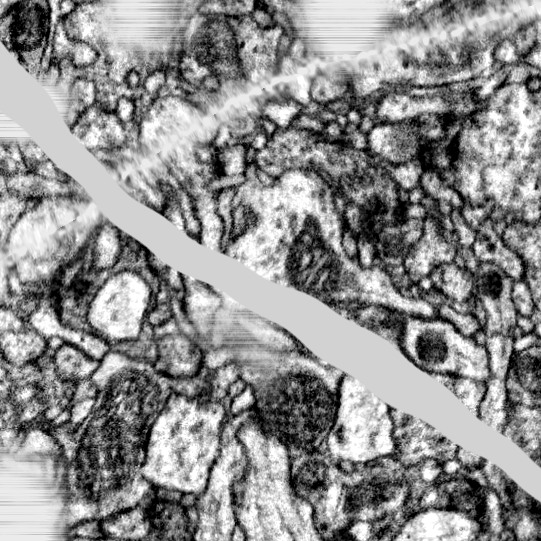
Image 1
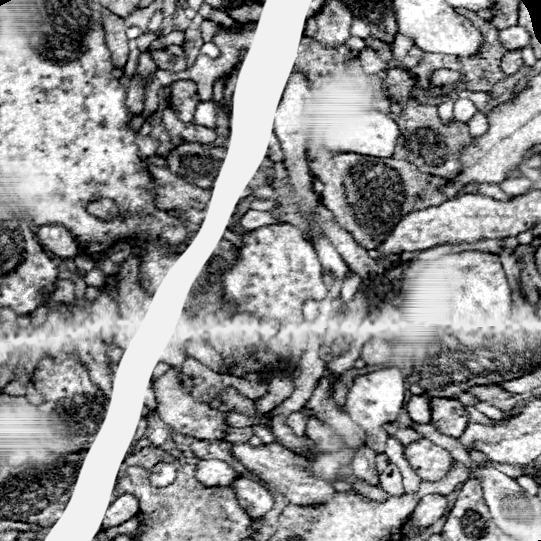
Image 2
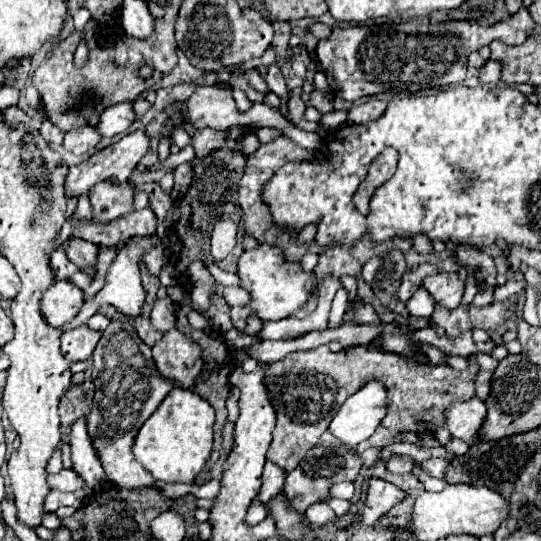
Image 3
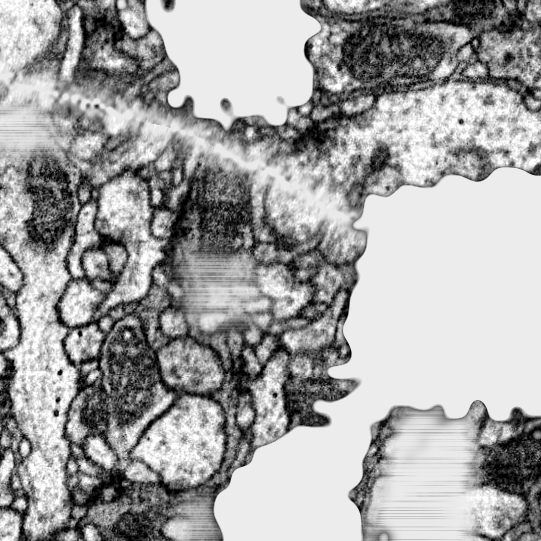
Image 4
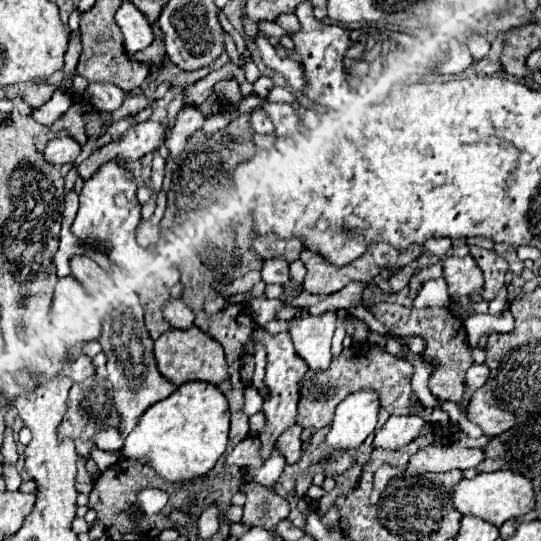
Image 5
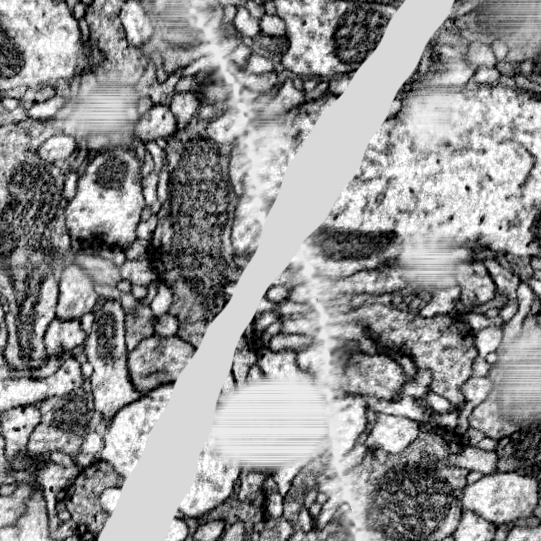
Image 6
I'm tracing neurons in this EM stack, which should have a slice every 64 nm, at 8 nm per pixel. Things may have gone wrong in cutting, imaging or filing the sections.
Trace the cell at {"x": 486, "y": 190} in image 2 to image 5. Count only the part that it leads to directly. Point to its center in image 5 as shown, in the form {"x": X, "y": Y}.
{"x": 290, "y": 445}

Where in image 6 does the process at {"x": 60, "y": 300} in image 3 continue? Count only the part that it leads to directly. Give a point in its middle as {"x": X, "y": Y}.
{"x": 76, "y": 296}

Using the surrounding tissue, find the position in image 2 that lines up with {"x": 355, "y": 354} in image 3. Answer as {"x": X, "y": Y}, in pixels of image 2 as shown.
{"x": 315, "y": 165}

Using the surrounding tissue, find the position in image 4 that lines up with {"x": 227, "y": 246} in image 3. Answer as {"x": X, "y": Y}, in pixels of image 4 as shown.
{"x": 236, "y": 250}

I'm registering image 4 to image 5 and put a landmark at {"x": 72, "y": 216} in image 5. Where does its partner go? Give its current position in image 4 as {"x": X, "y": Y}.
{"x": 91, "y": 213}

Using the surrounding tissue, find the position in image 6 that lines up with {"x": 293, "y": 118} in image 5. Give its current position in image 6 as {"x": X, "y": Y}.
{"x": 279, "y": 89}

